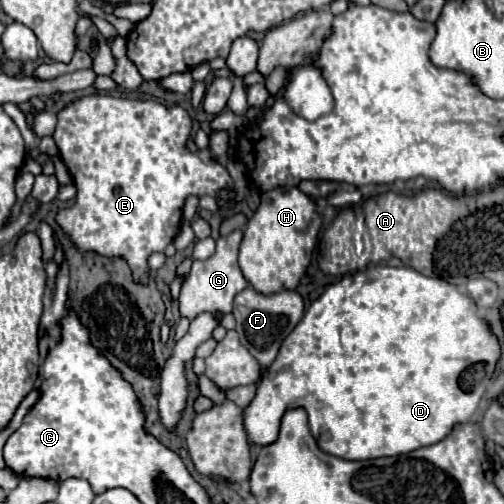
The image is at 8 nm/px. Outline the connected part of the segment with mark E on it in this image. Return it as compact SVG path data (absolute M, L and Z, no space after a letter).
M108 95L84 97L58 113L58 127L54 141L60 157L74 177L78 195L74 207L68 207L56 215L58 225L78 245L80 251L96 251L106 257L124 257L134 273L142 281L148 279L148 255L164 251L178 233L182 219L182 207L186 197L210 195L218 199L220 191L232 191L234 181L226 167L222 167L210 151L190 153L186 149L188 135L192 131L190 115L182 107L164 107L156 101L118 99Z

